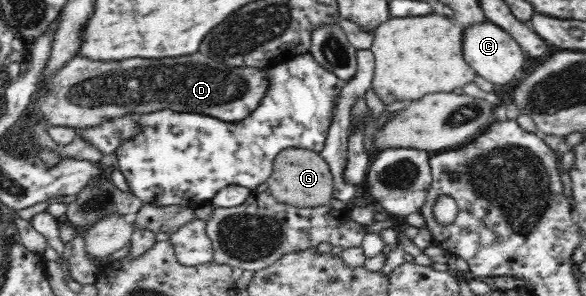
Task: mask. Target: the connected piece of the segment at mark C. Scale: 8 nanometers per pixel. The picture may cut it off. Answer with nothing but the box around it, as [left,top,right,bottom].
[463,22,526,84]

